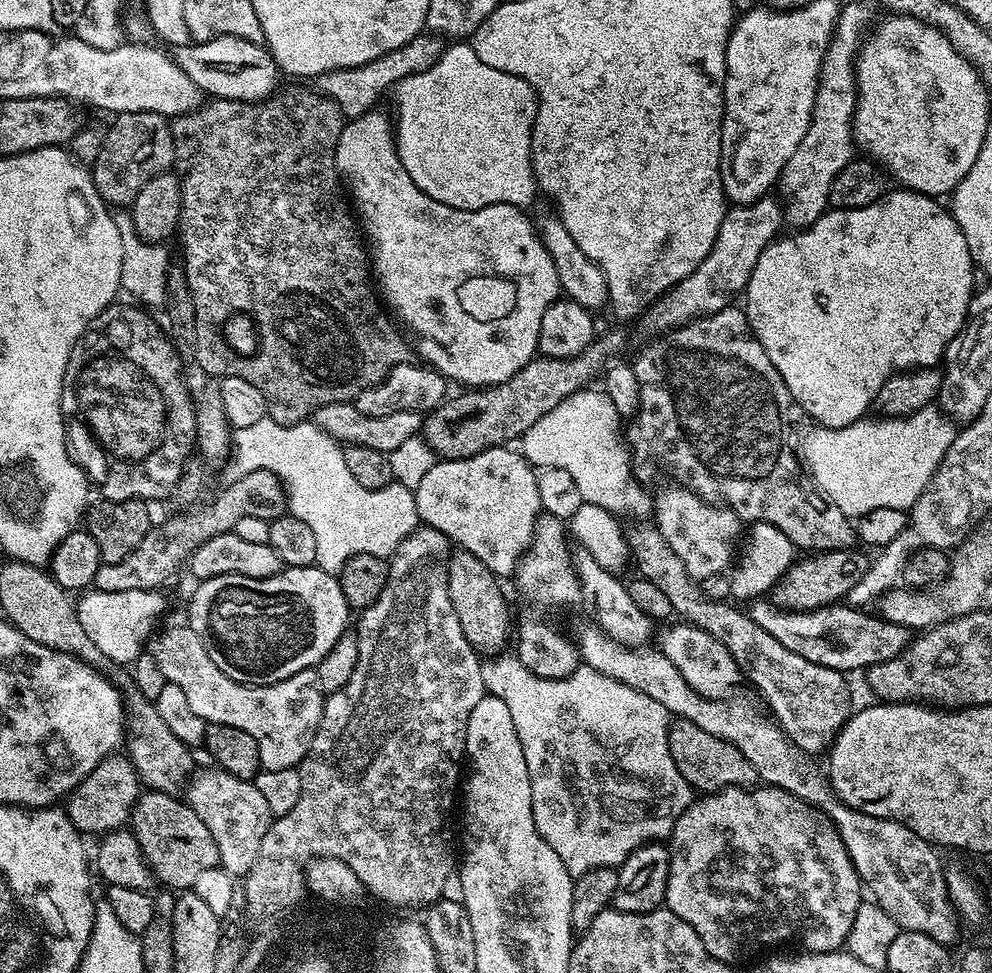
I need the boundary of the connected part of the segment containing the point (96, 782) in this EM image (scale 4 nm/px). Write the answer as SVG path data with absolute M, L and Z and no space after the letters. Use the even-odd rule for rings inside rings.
M113 754L107 756L102 762L98 762L98 766L94 766L94 770L86 774L86 778L80 785L71 789L66 811L70 822L81 834L114 832L129 823L132 807L135 806L141 791L142 781L136 775L136 768L131 759L124 754Z

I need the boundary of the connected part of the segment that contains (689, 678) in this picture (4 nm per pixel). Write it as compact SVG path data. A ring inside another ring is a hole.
M665 623L661 627L665 627L661 632L659 629L658 647L660 651L666 654L666 658L670 658L670 662L674 662L674 666L678 666L678 672L686 678L686 682L695 692L700 692L709 700L731 697L732 688L738 687L740 683L743 685L746 677L741 672L738 662L734 662L730 650L726 646L722 646L722 642L718 642L718 638L714 638L714 634L702 630L697 624L672 623Z

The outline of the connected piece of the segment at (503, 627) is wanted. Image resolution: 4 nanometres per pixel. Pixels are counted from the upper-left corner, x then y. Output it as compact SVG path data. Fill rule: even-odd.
M456 550L448 558L448 593L454 606L454 614L462 622L462 634L472 643L480 654L500 654L508 644L508 635L513 635L512 616L508 613L508 604L504 601L501 581L474 554Z

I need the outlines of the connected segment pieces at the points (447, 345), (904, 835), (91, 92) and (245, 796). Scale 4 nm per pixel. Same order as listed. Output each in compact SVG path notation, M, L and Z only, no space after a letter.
M369 112L349 119L345 123L342 134L338 138L336 171L340 173L351 199L355 203L356 200L360 203L358 216L362 221L363 231L370 241L370 256L374 261L375 283L382 296L382 291L384 291L385 297L383 296L383 299L386 301L387 307L398 317L398 320L398 315L400 315L401 321L399 320L399 323L409 333L412 331L416 335L414 348L415 351L416 348L420 351L419 359L421 361L438 369L449 381L455 382L457 380L458 383L464 384L460 386L491 386L506 382L506 378L510 378L518 370L522 370L522 366L526 366L533 360L538 352L538 330L542 330L542 314L546 314L548 307L561 295L562 289L554 268L554 258L550 256L546 246L540 240L540 233L537 232L535 223L530 219L530 216L524 213L527 211L521 210L515 204L495 204L494 206L486 206L486 210L478 210L473 216L468 216L468 212L452 212L452 208L440 208L440 204L432 204L432 200L428 200L428 196L420 196L420 192L416 192L416 188L412 188L408 176L404 176L404 168L400 168L400 164L396 164L396 156L392 156L392 144L388 144L388 124L384 124L382 117L372 116Z
M897 820L890 824L860 824L860 828L864 828L864 836L860 836L860 844L852 844L848 856L863 887L872 891L871 899L894 918L897 929L921 932L934 942L952 946L960 936L962 920L948 896L945 869L940 868L936 853L939 851Z
M122 42L114 50L99 50L99 52L84 52L80 60L84 64L76 64L76 88L72 92L80 92L80 96L92 96L92 106L109 108L112 114L121 112L156 112L165 118L175 118L184 112L191 112L201 103L202 93L196 83L176 63L171 55L163 52L165 49L151 48L148 44L128 44Z
M195 771L189 777L184 796L198 818L202 818L206 830L210 830L210 838L214 838L218 846L219 867L231 872L233 877L243 878L257 857L262 838L268 833L270 813L262 793L252 780L239 780L229 772L215 771Z

